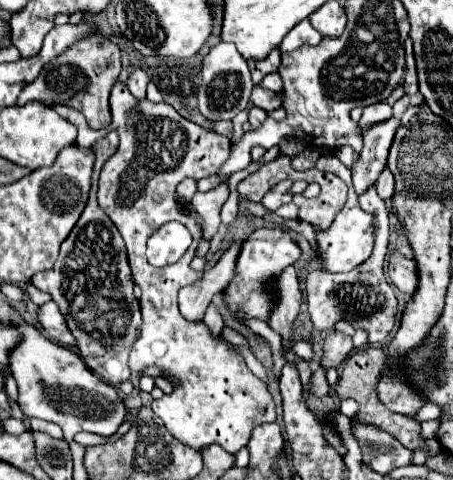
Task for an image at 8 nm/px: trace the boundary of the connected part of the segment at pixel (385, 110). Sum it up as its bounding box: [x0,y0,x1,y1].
[359,103,393,131]

